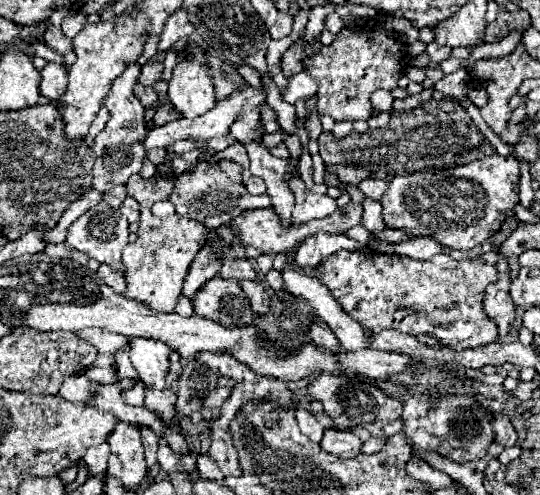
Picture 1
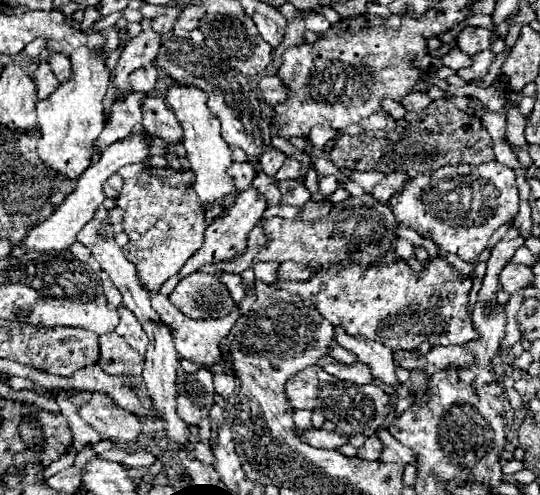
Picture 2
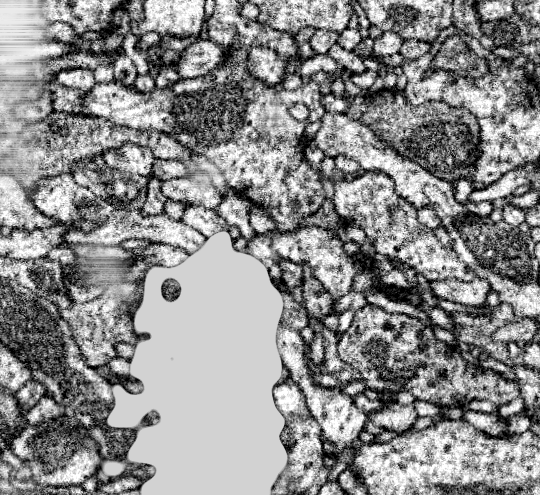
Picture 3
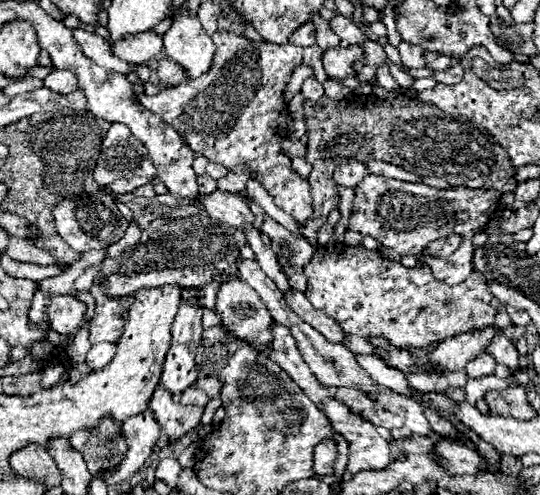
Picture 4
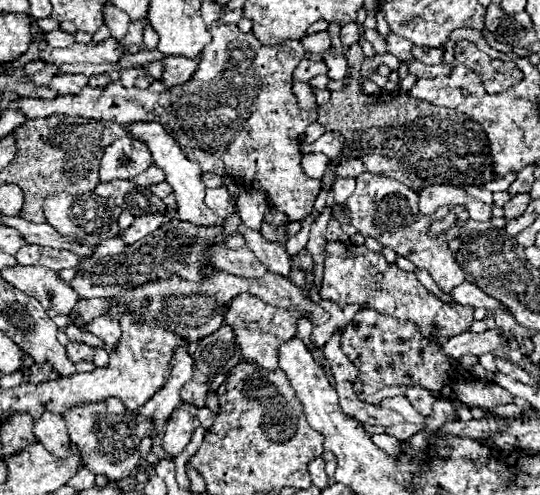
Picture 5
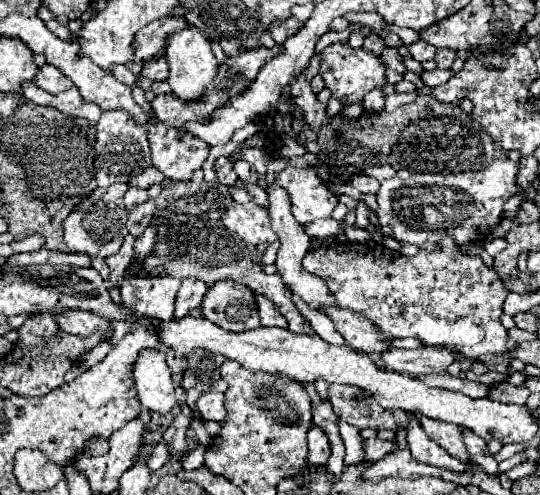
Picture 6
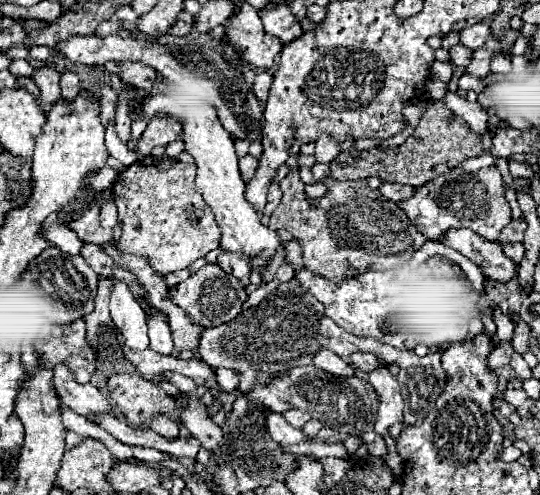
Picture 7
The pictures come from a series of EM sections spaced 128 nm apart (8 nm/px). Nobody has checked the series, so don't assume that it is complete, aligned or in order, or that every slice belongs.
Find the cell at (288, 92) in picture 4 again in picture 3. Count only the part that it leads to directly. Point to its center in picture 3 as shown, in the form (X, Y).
(317, 64)

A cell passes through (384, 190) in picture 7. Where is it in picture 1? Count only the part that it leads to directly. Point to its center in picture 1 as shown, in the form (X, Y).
(373, 187)

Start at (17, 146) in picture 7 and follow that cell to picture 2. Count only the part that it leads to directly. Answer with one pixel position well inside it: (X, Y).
(13, 103)

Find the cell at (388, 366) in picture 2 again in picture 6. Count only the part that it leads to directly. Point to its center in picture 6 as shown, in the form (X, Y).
(294, 244)

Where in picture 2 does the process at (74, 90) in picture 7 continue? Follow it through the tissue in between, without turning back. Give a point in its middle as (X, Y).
(61, 66)

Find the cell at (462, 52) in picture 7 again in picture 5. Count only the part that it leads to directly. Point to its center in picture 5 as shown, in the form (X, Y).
(402, 50)

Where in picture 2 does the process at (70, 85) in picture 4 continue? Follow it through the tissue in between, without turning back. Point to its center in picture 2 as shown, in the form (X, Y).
(46, 81)

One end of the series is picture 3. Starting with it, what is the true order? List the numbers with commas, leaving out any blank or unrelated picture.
3, 5, 4, 6, 1, 2, 7

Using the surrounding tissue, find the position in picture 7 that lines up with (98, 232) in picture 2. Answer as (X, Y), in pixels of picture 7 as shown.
(98, 231)

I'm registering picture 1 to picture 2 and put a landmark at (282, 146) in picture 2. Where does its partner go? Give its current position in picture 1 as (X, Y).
(284, 144)

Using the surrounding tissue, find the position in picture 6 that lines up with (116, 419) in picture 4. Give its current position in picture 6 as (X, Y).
(118, 414)

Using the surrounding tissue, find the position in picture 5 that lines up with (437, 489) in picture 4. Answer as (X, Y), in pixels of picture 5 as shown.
(428, 481)

